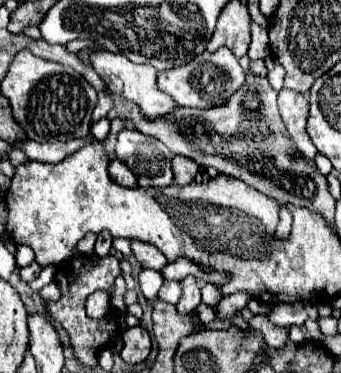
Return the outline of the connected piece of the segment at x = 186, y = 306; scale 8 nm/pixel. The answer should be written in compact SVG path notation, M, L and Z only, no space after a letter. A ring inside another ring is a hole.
M194 275L184 277L182 285L184 285L182 297L180 297L180 303L176 305L176 309L178 309L180 315L188 315L200 305L200 287L198 287L198 281L196 281Z

